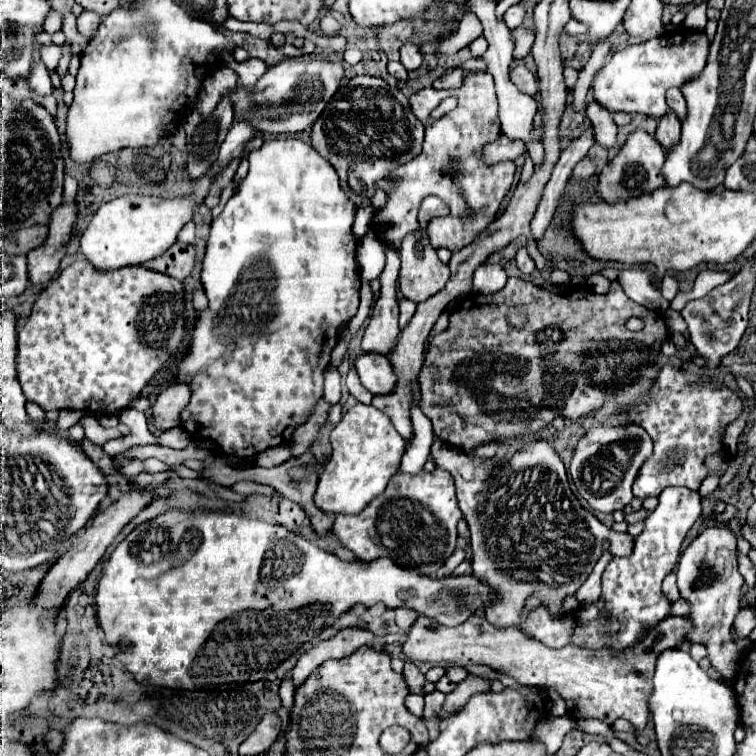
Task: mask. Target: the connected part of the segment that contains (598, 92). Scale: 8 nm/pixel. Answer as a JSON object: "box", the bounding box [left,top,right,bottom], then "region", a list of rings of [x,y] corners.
{"box":[593,32,709,118],"region":[[[671,32],[669,36],[653,38],[649,42],[627,46],[619,52],[613,52],[609,62],[595,74],[593,78],[593,98],[611,112],[639,112],[639,114],[653,114],[661,118],[667,112],[665,92],[667,88],[681,86],[693,76],[697,76],[707,62],[709,40],[705,32]]]}

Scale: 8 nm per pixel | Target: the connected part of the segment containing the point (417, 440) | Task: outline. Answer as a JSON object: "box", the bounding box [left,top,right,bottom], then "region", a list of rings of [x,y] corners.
{"box":[399,402,433,474],"region":[[[415,402],[411,408],[411,422],[413,422],[413,440],[407,444],[407,450],[401,458],[399,464],[399,472],[407,472],[407,474],[417,474],[423,470],[425,460],[429,458],[429,448],[433,444],[433,428],[431,428],[431,420],[421,412],[419,404]]]}

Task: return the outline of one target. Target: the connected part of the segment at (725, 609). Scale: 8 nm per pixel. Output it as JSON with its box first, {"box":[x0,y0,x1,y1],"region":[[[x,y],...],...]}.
{"box":[677,526,743,688],"region":[[[709,526],[689,544],[677,568],[677,586],[681,598],[691,604],[687,618],[691,620],[693,628],[687,632],[685,640],[689,644],[703,644],[707,648],[707,658],[711,666],[717,670],[723,684],[729,684],[731,688],[737,676],[739,652],[723,652],[723,648],[727,644],[733,644],[731,626],[735,614],[741,608],[739,594],[743,586],[743,576],[737,572],[735,550],[737,550],[737,536],[731,532],[731,528]]]}

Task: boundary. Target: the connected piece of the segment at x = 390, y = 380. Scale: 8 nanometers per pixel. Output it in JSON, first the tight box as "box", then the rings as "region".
{"box":[355,354,397,394],"region":[[[361,354],[355,360],[361,384],[371,394],[389,394],[397,388],[397,376],[393,372],[391,360],[383,354]]]}

